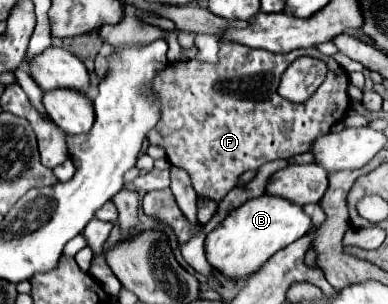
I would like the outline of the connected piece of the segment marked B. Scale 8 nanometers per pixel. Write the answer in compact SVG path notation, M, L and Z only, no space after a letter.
M261 195L231 211L219 227L205 239L205 255L209 265L229 279L247 279L261 269L261 265L279 249L301 239L311 229L311 219L303 209L287 199Z

